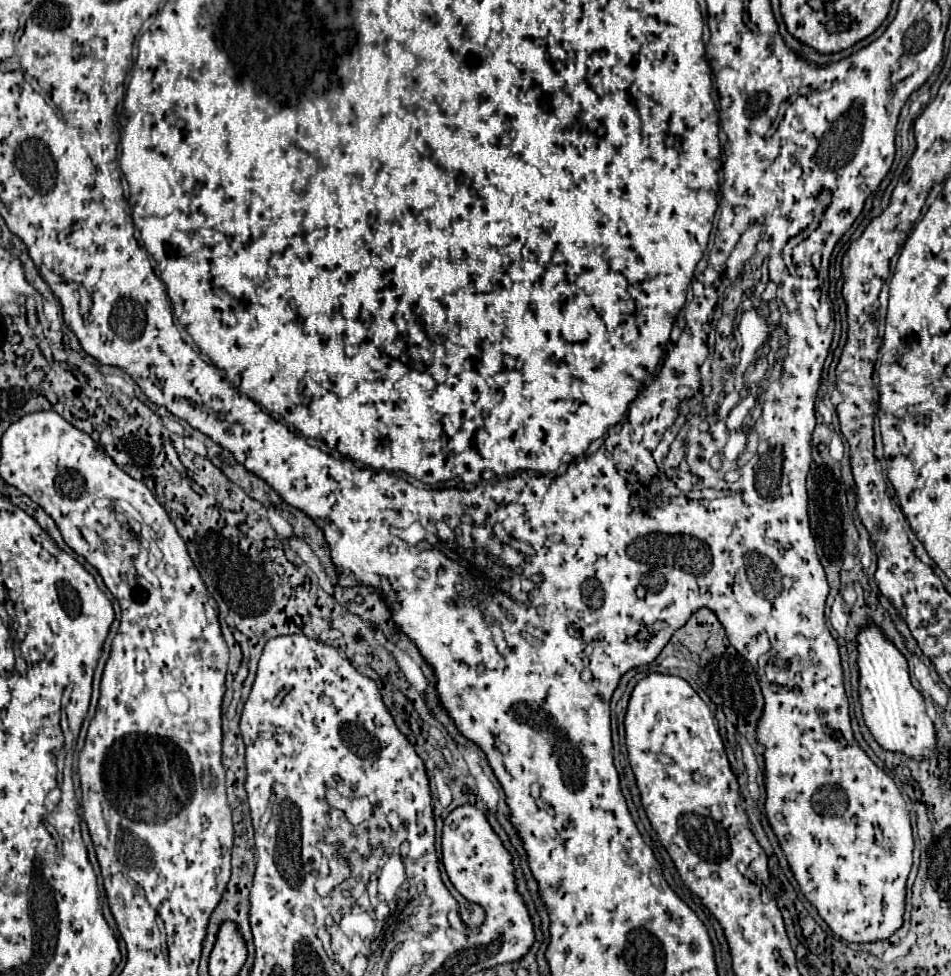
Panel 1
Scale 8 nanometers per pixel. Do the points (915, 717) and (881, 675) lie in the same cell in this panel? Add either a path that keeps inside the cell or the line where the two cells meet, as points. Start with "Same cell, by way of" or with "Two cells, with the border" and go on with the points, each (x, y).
Same cell, by way of (900, 706)

